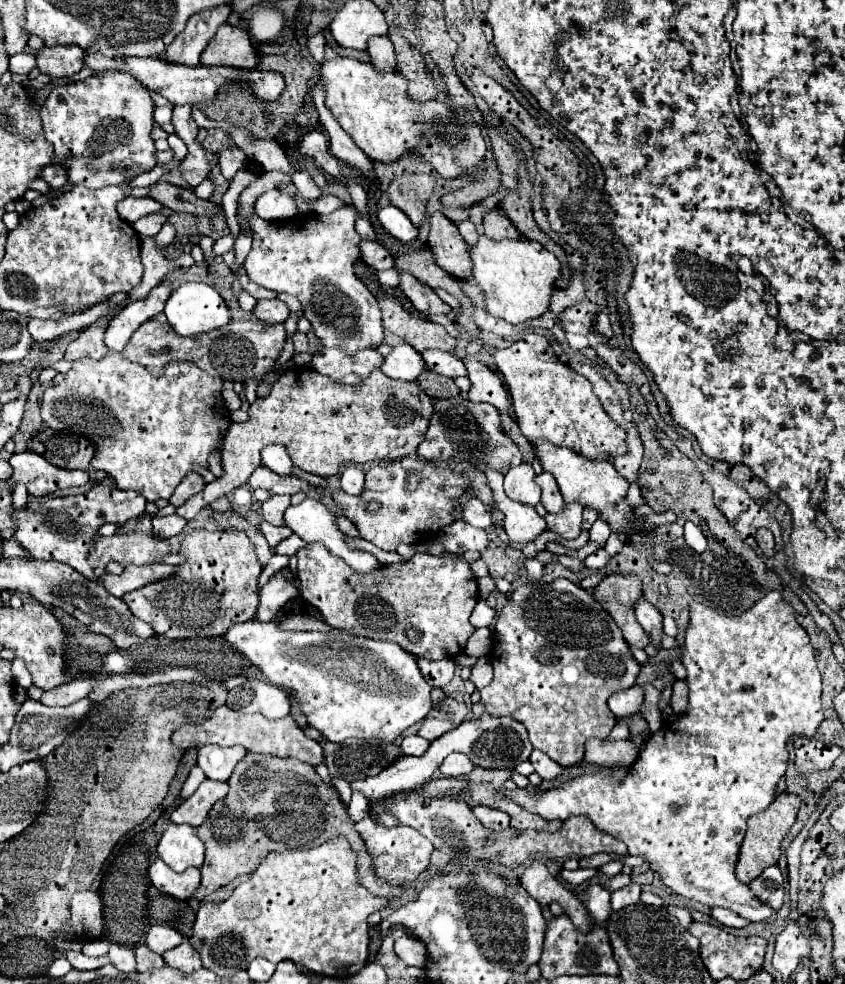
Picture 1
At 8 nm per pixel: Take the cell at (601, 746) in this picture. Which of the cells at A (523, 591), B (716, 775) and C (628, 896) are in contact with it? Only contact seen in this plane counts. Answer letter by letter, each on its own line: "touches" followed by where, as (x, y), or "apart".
A: touches (586, 742)
B: touches (635, 760)
C: apart

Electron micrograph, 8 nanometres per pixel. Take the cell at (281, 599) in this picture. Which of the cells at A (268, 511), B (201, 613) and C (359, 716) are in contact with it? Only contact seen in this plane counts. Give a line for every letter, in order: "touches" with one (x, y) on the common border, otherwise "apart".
A: apart
B: touches (258, 604)
C: touches (263, 621)

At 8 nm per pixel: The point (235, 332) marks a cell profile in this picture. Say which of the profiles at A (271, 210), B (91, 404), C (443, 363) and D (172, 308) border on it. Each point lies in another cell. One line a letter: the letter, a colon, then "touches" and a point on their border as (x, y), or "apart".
A: apart
B: touches (171, 362)
C: apart
D: touches (193, 335)

